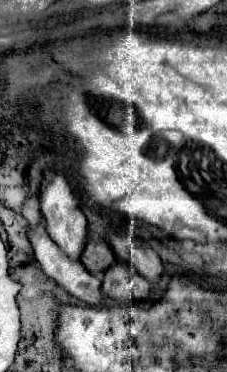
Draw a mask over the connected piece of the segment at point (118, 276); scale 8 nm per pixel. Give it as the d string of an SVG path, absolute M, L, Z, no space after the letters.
M118 260L104 272L102 292L120 304L146 302L150 298L150 282L144 280L130 264Z

